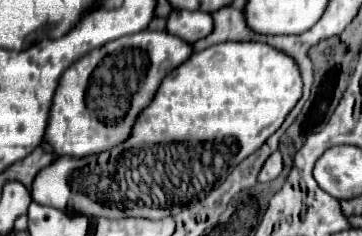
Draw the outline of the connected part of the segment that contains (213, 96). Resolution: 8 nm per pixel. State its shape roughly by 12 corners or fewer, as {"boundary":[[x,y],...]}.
{"boundary":[[255,41],[193,53],[127,141],[31,197],[163,219],[281,127],[301,75]]}

